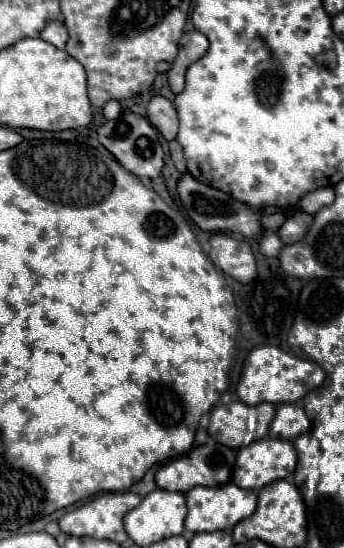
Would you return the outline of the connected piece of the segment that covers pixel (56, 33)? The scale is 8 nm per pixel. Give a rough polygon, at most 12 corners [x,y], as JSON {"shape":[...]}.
{"shape":[[51,21],[41,39],[65,49],[67,29],[63,21]]}

